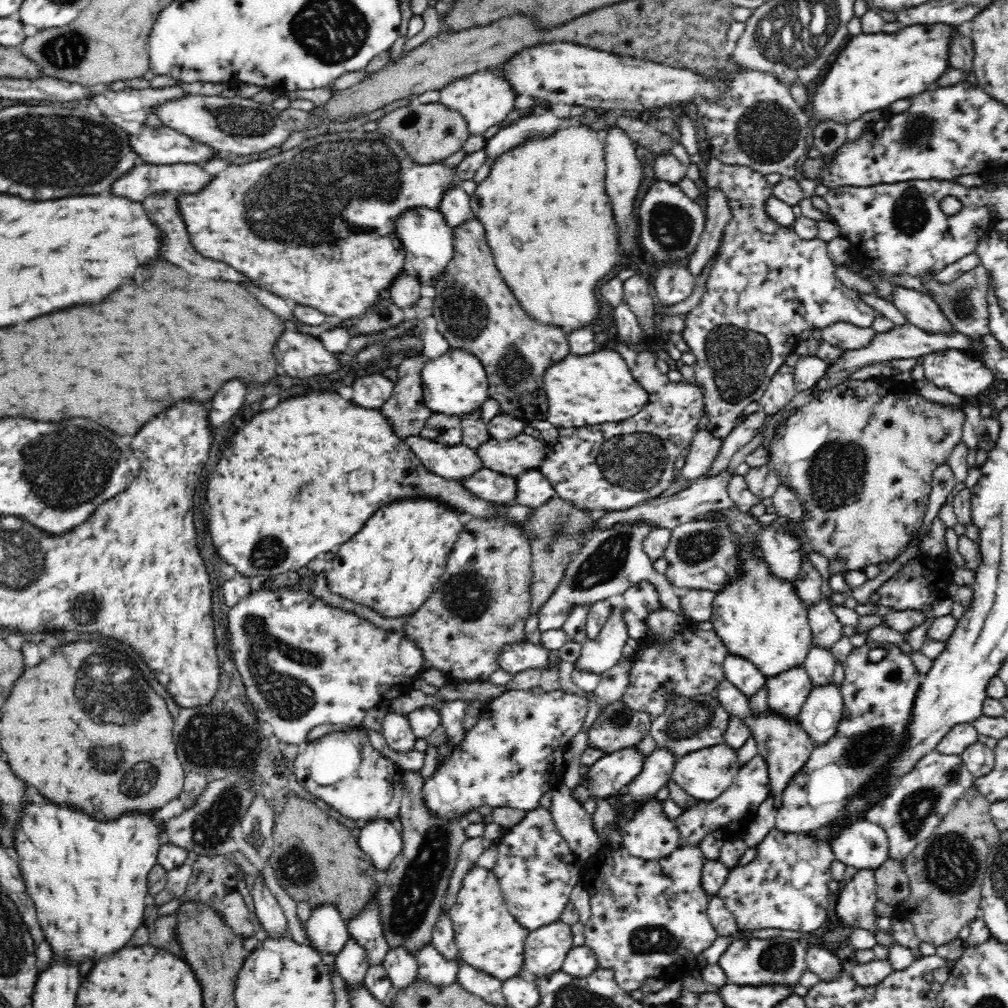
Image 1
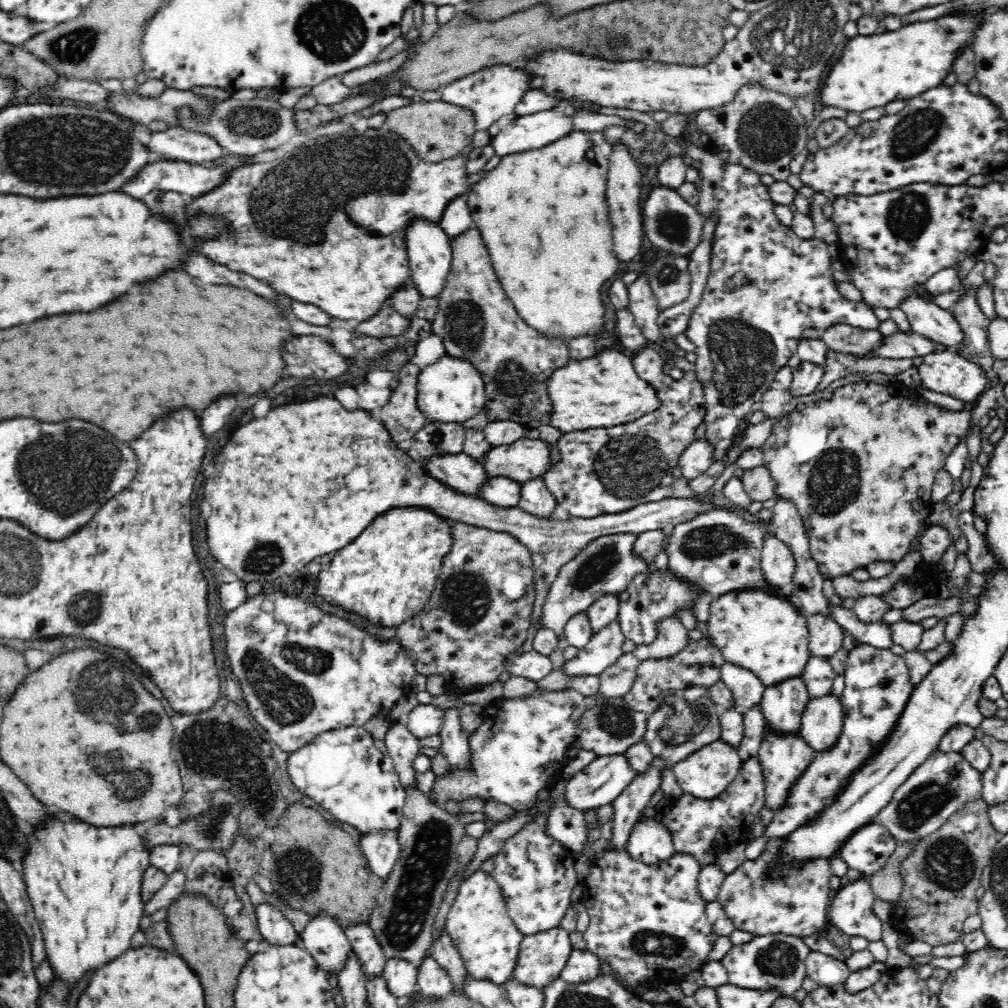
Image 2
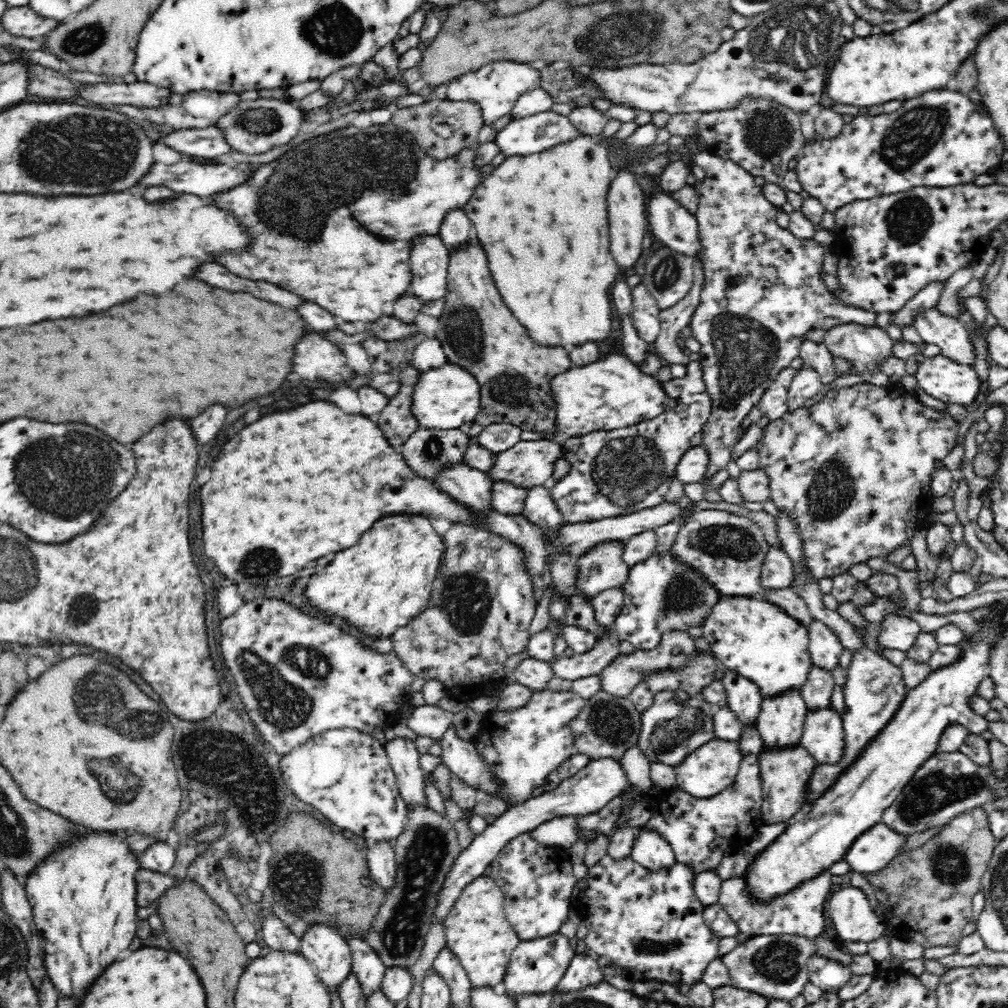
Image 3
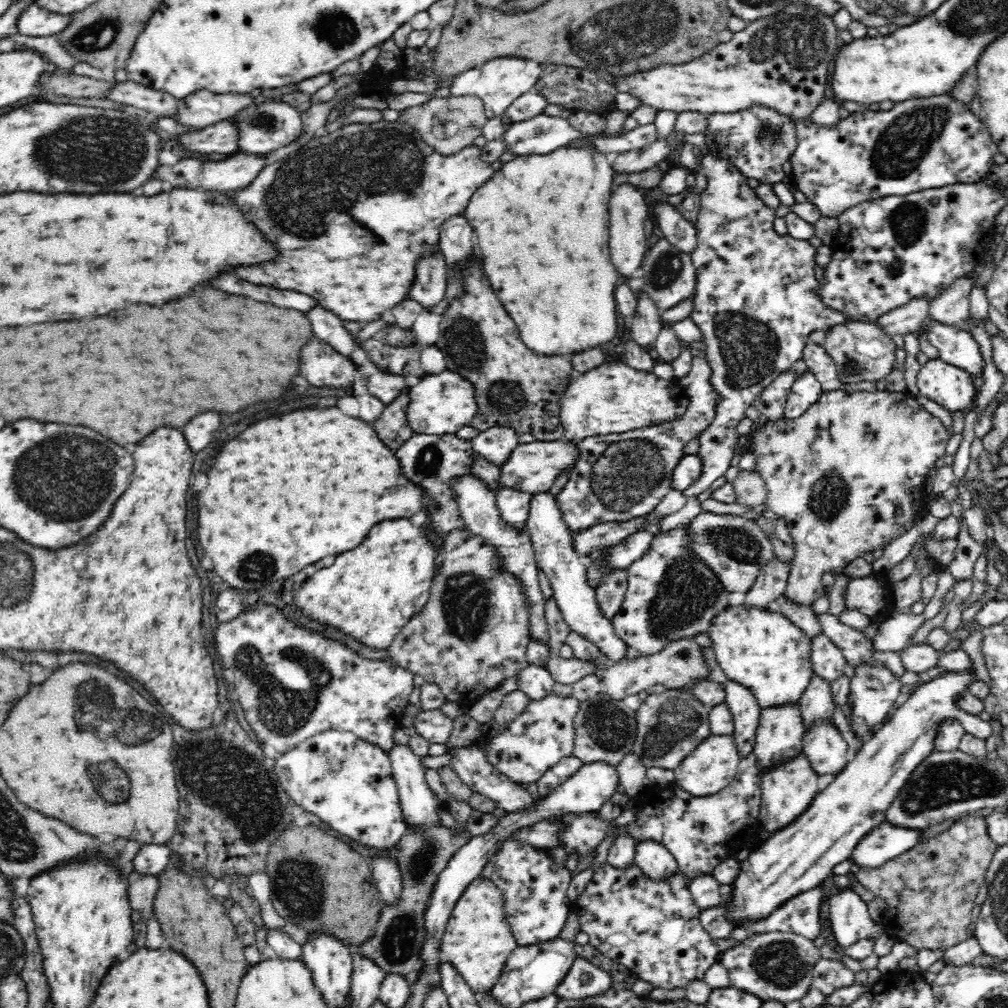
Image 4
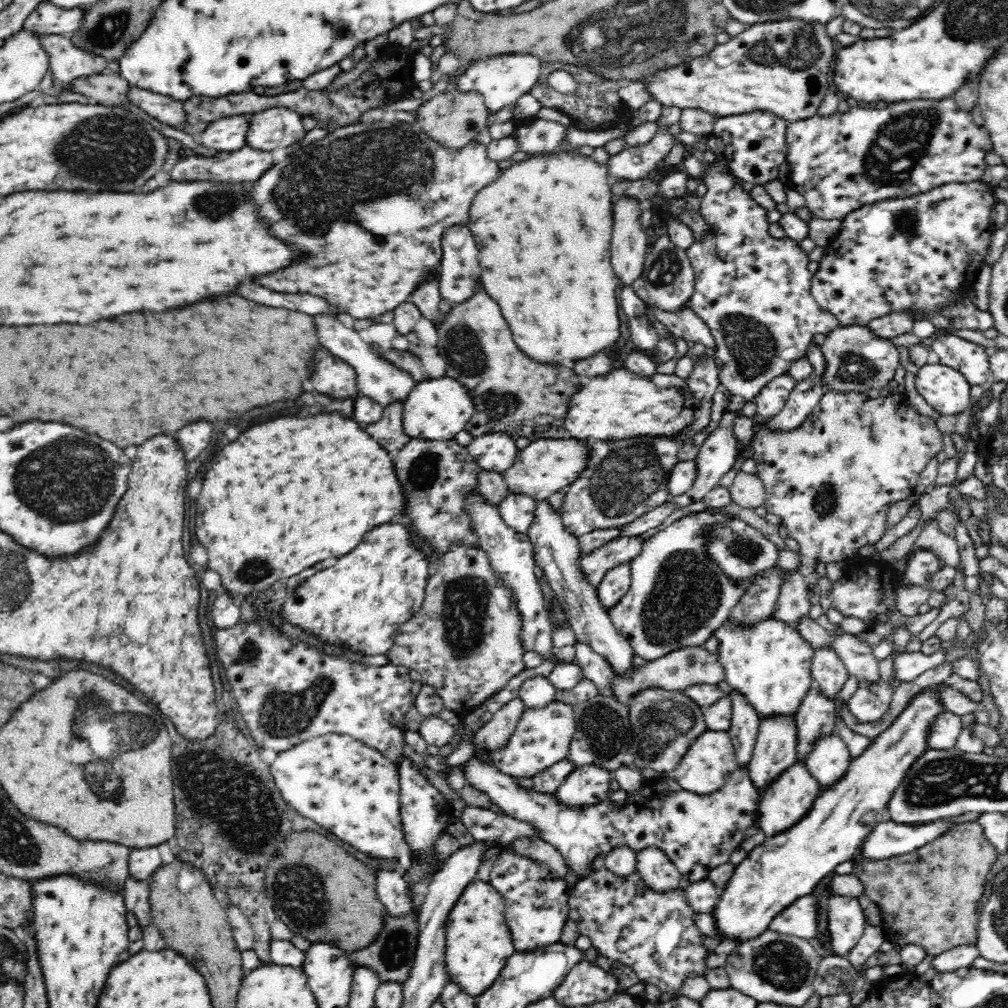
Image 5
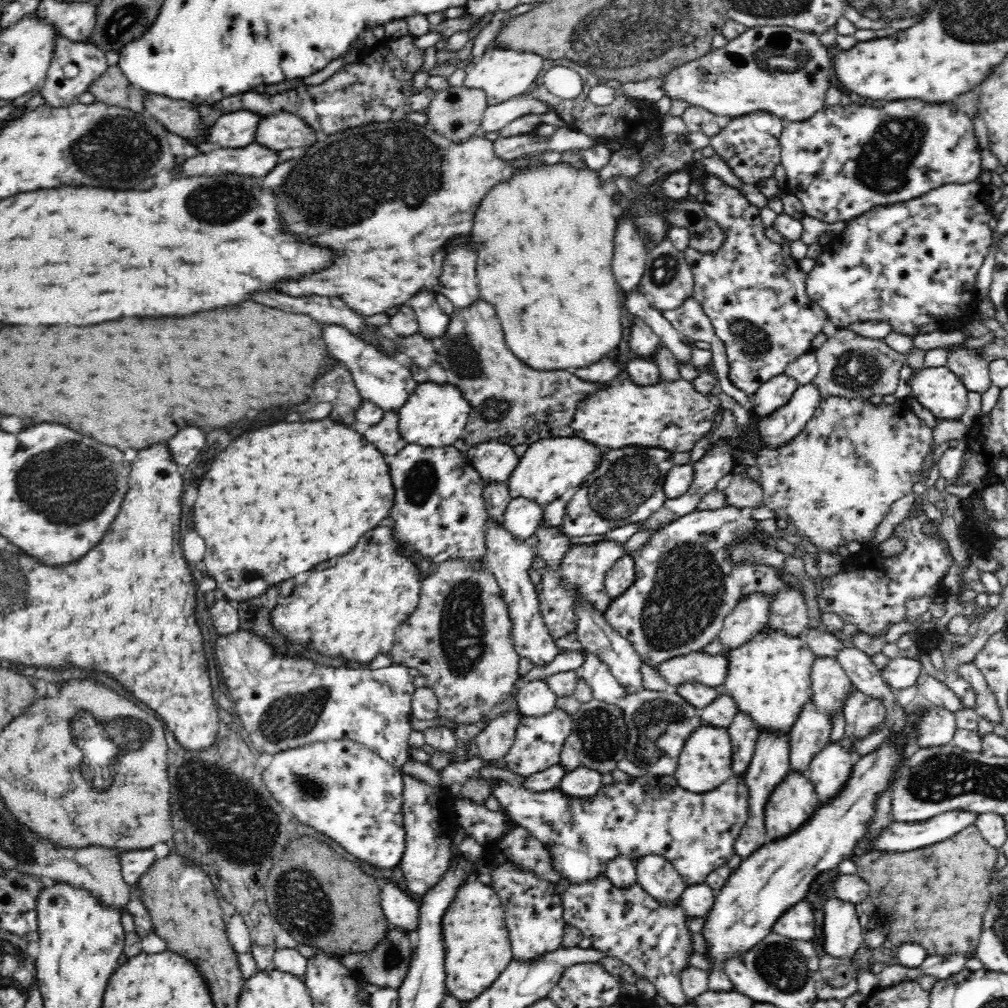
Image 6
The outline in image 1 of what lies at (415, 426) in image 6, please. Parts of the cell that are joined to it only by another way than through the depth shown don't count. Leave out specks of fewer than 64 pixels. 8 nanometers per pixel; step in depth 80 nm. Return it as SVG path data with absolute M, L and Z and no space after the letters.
M449 349L435 361L428 361L423 365L420 377L422 377L422 401L432 414L462 418L478 411L489 398L486 370L478 358L465 350Z

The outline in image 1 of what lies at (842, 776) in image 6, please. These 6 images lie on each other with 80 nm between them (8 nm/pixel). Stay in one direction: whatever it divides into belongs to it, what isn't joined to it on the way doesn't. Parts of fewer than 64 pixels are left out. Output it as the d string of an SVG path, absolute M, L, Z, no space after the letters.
M831 683L824 688L813 688L802 706L798 724L817 747L834 738L842 718L843 697L839 688Z

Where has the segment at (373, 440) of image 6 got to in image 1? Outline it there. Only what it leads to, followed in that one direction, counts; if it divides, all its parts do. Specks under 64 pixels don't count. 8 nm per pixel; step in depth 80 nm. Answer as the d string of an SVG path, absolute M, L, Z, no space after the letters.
M418 356L404 359L396 369L395 386L382 406L382 414L390 420L394 434L406 440L420 434L432 411L422 401L423 364Z

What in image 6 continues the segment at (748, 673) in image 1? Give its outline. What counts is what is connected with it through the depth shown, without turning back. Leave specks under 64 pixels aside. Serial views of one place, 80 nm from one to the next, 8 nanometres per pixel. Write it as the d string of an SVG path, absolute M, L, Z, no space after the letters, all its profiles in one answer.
M742 712L736 714L736 718L727 730L731 737L733 754L732 774L736 775L736 778L742 777L750 766L761 732L754 722Z

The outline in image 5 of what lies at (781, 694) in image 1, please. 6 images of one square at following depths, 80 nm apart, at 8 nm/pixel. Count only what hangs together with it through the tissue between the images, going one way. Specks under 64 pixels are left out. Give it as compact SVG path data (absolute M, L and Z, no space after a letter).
M774 716L774 718L766 718L766 720L760 722L751 761L746 766L748 777L750 777L752 785L757 789L759 804L762 802L762 796L764 796L766 788L770 786L769 784L796 763L796 726L795 716L790 716L790 718Z

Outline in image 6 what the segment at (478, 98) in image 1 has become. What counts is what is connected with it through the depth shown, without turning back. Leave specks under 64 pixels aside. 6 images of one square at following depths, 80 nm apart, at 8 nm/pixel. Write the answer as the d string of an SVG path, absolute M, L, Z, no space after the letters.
M491 43L484 50L480 60L474 60L474 66L472 66L472 70L467 71L463 86L482 89L486 93L487 103L490 106L502 104L502 102L506 102L506 100L514 98L518 94L524 94L530 88L530 84L540 74L540 68L544 66L544 60L545 58L535 52L512 50Z

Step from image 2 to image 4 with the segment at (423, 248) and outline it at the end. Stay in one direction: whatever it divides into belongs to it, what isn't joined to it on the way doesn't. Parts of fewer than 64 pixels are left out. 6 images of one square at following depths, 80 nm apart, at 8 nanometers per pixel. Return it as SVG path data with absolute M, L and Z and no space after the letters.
M432 254L424 258L424 262L418 262L415 276L416 280L413 280L409 290L410 299L430 312L445 298L446 267L441 254Z

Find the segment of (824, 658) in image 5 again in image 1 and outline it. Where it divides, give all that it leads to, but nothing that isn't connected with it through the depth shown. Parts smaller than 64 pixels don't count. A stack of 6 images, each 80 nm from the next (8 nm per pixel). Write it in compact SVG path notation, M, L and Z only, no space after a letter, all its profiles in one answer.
M822 599L809 608L809 625L812 629L811 646L830 650L843 637L842 623L830 611L830 605Z

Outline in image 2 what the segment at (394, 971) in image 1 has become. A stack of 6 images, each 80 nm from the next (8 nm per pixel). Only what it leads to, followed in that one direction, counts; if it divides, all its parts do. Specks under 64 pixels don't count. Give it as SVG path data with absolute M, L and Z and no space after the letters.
M398 958L385 962L382 977L386 981L388 991L403 1001L416 991L418 969L414 963Z

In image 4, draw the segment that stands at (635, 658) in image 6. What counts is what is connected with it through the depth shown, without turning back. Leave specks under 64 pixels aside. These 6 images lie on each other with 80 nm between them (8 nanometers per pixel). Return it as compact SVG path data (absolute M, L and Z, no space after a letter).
M549 492L532 496L524 530L531 538L537 567L545 572L550 581L553 596L570 630L590 639L590 642L598 647L610 664L626 660L628 646L615 631L611 619L606 619L603 615L595 588L589 585L587 579L587 562L576 552L573 545L573 533L564 522L557 499L554 499Z

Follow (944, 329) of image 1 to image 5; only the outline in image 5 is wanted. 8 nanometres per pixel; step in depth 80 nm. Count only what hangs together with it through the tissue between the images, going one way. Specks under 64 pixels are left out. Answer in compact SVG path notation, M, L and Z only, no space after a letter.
M939 332L940 336L930 347L938 354L939 362L960 372L970 386L985 388L990 381L991 370L984 347L954 334Z

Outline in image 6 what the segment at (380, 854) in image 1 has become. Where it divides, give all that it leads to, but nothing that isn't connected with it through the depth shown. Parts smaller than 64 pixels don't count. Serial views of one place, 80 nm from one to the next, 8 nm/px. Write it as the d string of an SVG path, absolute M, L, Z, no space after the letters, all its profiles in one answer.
M385 882L380 886L380 898L389 929L398 929L414 939L419 925L419 903L413 895L402 892L396 884Z

